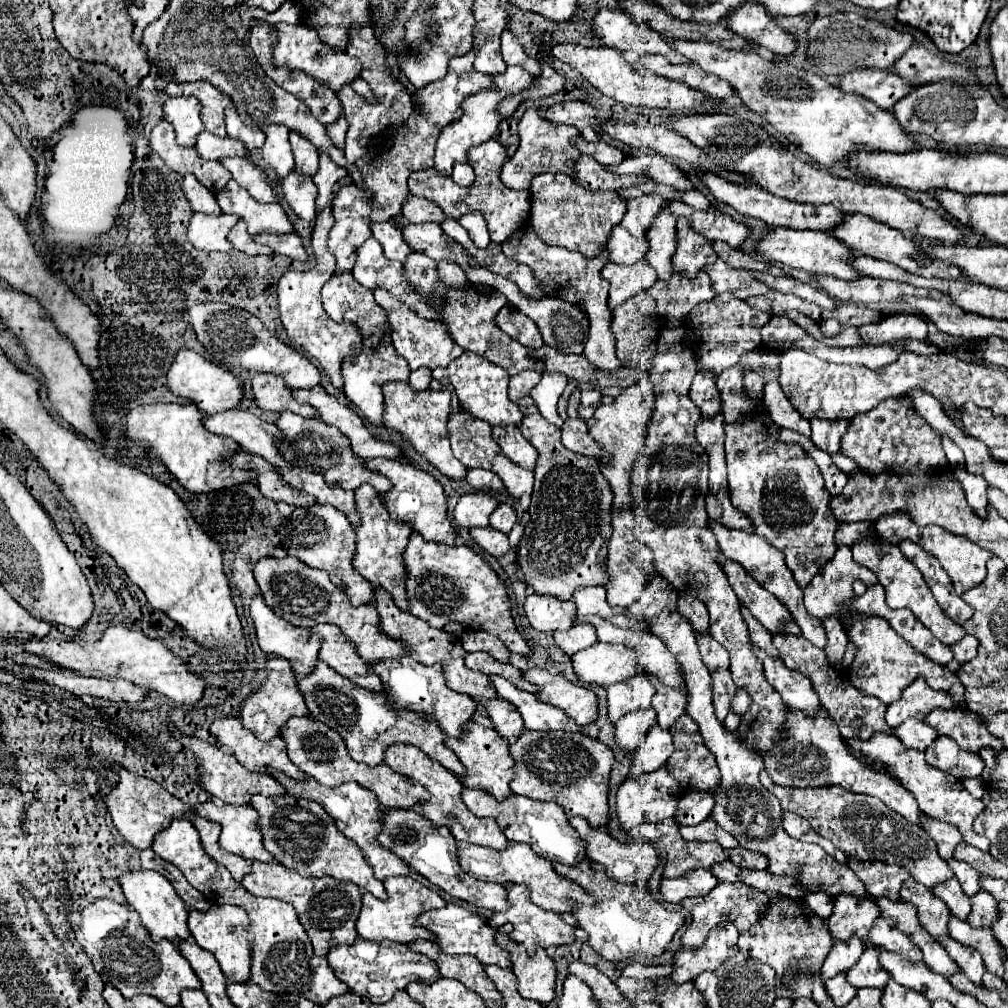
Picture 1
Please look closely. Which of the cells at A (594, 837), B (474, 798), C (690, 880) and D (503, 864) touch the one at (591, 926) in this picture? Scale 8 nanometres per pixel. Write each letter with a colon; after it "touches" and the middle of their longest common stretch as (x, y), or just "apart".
A: touches (613, 878)
B: touches (569, 864)
C: touches (662, 903)
D: touches (578, 885)

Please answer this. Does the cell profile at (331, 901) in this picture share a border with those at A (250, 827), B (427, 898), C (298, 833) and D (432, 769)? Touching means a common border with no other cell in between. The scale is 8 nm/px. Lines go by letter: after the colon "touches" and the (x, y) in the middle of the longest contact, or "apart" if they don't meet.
A: touches (262, 860)
B: touches (358, 914)
C: touches (319, 876)
D: apart

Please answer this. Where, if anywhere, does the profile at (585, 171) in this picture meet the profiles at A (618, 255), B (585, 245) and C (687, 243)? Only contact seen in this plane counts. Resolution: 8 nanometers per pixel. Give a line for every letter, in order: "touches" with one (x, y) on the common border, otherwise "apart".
A: apart
B: touches (587, 188)
C: apart

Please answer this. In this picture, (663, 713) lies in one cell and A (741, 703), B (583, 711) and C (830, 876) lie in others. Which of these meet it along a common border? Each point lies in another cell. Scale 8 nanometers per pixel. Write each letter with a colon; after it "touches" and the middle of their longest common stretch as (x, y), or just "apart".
A: apart
B: apart
C: touches (686, 701)

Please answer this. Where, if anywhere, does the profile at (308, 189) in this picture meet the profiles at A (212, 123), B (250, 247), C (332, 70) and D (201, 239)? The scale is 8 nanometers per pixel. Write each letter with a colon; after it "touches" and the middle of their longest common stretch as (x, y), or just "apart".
A: apart
B: apart
C: apart
D: apart

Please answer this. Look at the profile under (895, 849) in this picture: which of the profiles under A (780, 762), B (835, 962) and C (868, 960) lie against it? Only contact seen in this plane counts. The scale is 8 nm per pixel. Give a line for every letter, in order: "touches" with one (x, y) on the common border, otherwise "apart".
A: touches (847, 790)
B: apart
C: apart

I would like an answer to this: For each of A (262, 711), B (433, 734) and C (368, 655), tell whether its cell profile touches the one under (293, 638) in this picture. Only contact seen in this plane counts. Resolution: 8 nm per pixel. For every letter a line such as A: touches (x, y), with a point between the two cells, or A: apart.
A: touches (286, 659)
B: touches (308, 672)
C: touches (280, 616)

